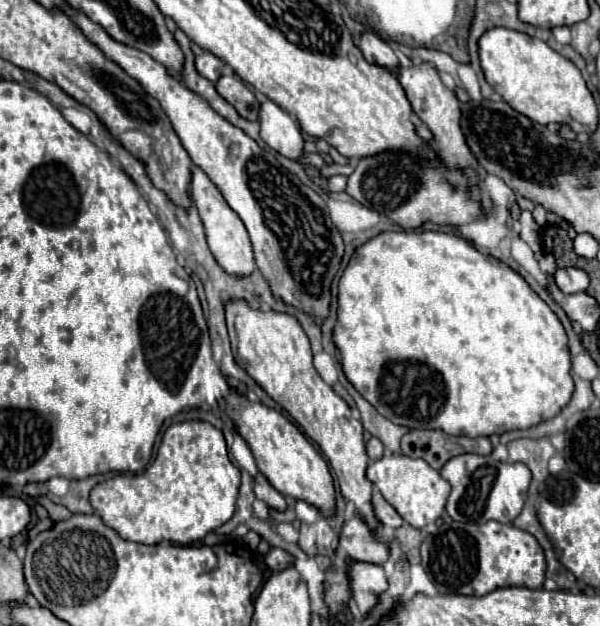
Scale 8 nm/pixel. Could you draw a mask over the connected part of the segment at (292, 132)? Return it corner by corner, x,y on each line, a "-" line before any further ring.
266,100
260,108
260,136
278,154
296,160
304,150
304,138
298,122
292,114
282,110
278,104

